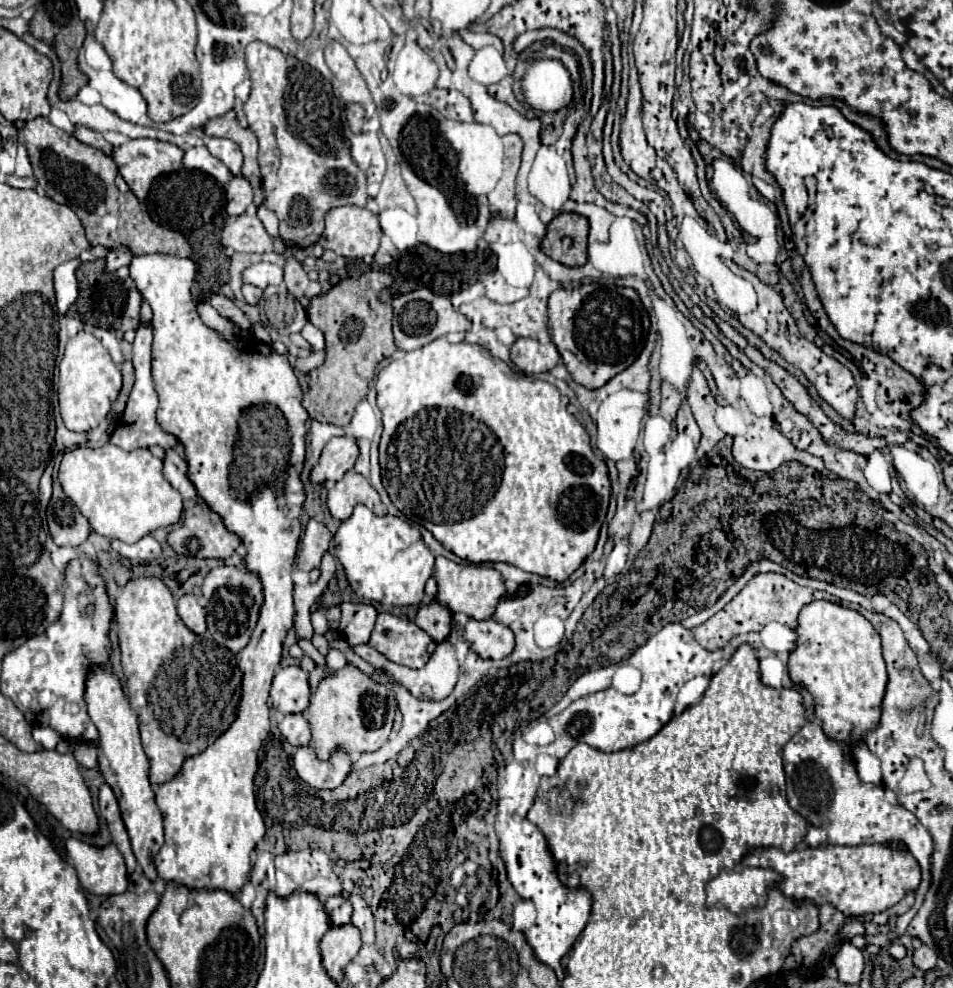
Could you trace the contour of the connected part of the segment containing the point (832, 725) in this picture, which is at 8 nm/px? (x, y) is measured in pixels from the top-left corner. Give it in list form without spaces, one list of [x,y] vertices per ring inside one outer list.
[[[813,601],[799,613],[797,647],[789,657],[789,675],[815,699],[823,731],[843,743],[847,751],[863,741],[863,735],[879,725],[881,703],[887,689],[887,667],[881,655],[881,639],[873,625],[853,609],[829,601]]]

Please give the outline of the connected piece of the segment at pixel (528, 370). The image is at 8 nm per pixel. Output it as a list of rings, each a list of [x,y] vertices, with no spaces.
[[[521,337],[513,343],[511,359],[525,375],[539,375],[559,365],[561,355],[553,343],[539,343],[535,339]]]

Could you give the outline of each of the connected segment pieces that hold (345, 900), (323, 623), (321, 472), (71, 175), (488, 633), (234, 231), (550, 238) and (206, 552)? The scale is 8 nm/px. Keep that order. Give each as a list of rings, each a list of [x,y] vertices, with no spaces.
[[[333,895],[333,897],[327,897],[325,901],[325,909],[329,913],[329,919],[333,925],[345,925],[351,921],[351,901],[349,897],[343,897],[343,895]]]
[[[319,609],[311,613],[311,623],[315,634],[324,634],[329,628],[325,614]]]
[[[341,435],[341,437],[331,439],[325,445],[319,463],[311,471],[311,481],[313,483],[335,483],[343,479],[343,475],[353,469],[357,457],[359,457],[359,447],[353,435]]]
[[[37,117],[33,121],[27,121],[25,127],[19,129],[19,143],[25,145],[25,149],[29,153],[29,161],[33,165],[33,171],[35,171],[35,177],[37,177],[41,189],[53,201],[63,203],[63,205],[71,207],[77,213],[77,217],[81,219],[81,223],[87,231],[87,241],[91,245],[103,245],[107,249],[125,245],[133,255],[143,255],[143,253],[169,253],[169,255],[177,255],[177,257],[189,257],[191,255],[191,247],[189,247],[187,239],[181,233],[157,225],[149,217],[149,213],[143,211],[143,205],[139,203],[139,199],[133,193],[121,193],[117,189],[117,185],[115,185],[117,167],[115,167],[115,163],[109,155],[101,153],[95,147],[79,143],[71,133],[65,133],[63,129],[57,129],[45,117]]]
[[[469,619],[465,625],[465,641],[483,659],[505,659],[515,649],[513,631],[495,619]]]
[[[247,213],[231,219],[221,235],[223,247],[229,247],[239,253],[269,253],[283,251],[285,243],[281,239],[271,239],[257,217]]]
[[[559,213],[541,241],[541,249],[555,261],[575,267],[587,263],[589,221],[577,213]]]
[[[197,503],[195,507],[185,509],[185,521],[169,533],[167,543],[173,547],[175,553],[181,553],[181,555],[193,555],[193,557],[201,557],[201,559],[207,559],[207,557],[227,559],[241,545],[241,539],[237,535],[229,533],[225,529],[221,517],[217,513],[213,513],[205,503]]]

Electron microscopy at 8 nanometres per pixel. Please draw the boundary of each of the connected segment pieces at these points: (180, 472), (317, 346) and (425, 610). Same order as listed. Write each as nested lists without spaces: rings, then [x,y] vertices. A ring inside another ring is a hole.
[[[167,449],[165,457],[163,457],[163,477],[185,497],[185,499],[197,499],[197,491],[187,489],[189,487],[189,479],[185,477],[185,469],[187,463],[183,461],[183,455],[179,449]]]
[[[307,323],[305,329],[301,331],[301,335],[307,339],[307,343],[311,345],[311,351],[313,351],[313,353],[323,351],[323,347],[325,347],[325,339],[323,339],[323,333],[321,333],[317,327],[313,327],[311,323]]]
[[[437,599],[421,605],[415,623],[433,639],[433,641],[443,641],[447,639],[449,631],[451,631],[451,611],[439,603]]]

